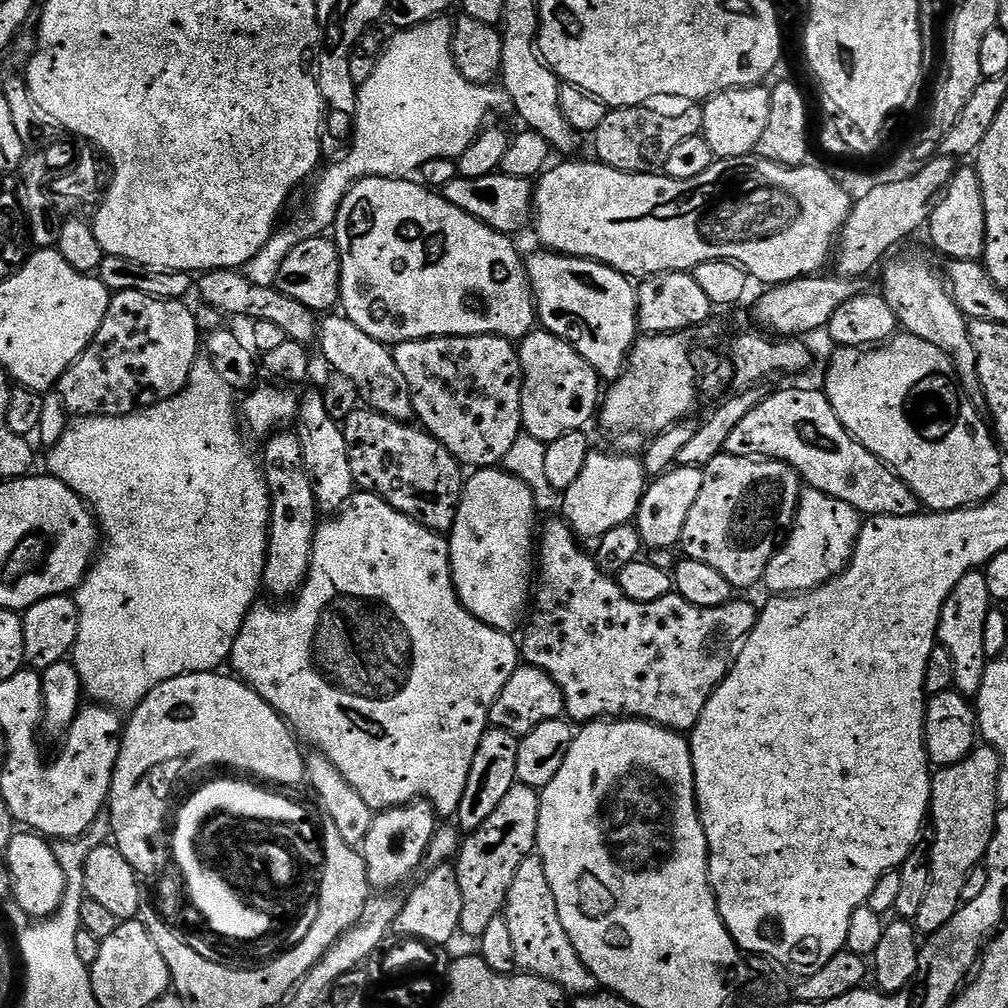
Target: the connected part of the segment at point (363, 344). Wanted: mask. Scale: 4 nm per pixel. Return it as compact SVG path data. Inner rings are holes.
M328 314L319 321L319 344L320 352L329 364L327 367L350 378L359 399L373 412L405 422L413 419L412 395L406 386L406 378L402 378L402 370L398 370L398 362L389 345L370 338L366 330L358 330L358 326L354 326L354 322L350 322L343 314Z

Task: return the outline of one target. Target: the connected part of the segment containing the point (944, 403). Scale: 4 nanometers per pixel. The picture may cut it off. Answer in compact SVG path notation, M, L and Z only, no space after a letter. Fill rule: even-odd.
M897 334L891 340L879 345L869 346L867 348L841 348L835 349L836 353L832 356L832 361L828 364L828 377L822 385L823 391L826 393L830 406L834 406L834 414L838 414L838 418L842 422L842 426L846 426L846 430L856 438L856 441L862 446L866 446L866 450L870 450L878 459L884 461L897 476L901 476L906 482L906 486L910 486L910 490L920 499L921 505L930 512L953 512L959 508L970 508L974 504L988 500L1005 483L1004 468L1000 465L1002 453L998 447L997 441L994 439L993 433L990 431L989 425L986 423L985 417L976 412L974 406L970 402L970 398L964 393L964 385L961 384L956 367L952 364L952 359L942 350L938 350L938 346L934 346L930 342L926 342L917 336L909 336L907 334Z

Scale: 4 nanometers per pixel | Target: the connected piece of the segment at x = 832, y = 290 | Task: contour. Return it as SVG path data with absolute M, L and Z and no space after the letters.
M831 274L824 276L799 276L785 284L773 284L756 300L755 327L761 333L771 334L776 338L800 338L803 332L816 332L827 329L834 310L850 298L861 295L865 291L865 281L860 278Z

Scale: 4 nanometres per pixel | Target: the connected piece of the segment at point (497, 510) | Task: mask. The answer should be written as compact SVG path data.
M500 466L482 468L473 471L471 475L467 477L456 521L447 537L452 581L462 606L466 606L466 610L474 614L474 618L486 622L486 626L499 632L516 634L525 623L526 613L530 608L530 593L534 588L534 537L538 532L538 509L534 494L530 486L526 486L526 482L522 482L517 476L511 476Z

